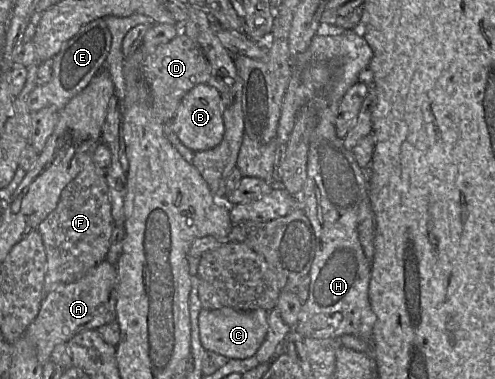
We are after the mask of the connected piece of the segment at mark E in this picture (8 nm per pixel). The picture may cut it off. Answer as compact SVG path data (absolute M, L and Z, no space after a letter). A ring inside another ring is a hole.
M98 18L86 24L54 56L51 80L44 85L37 84L28 95L27 106L30 112L46 107L62 110L68 101L84 89L91 79L105 67L111 48L112 35L103 19Z

